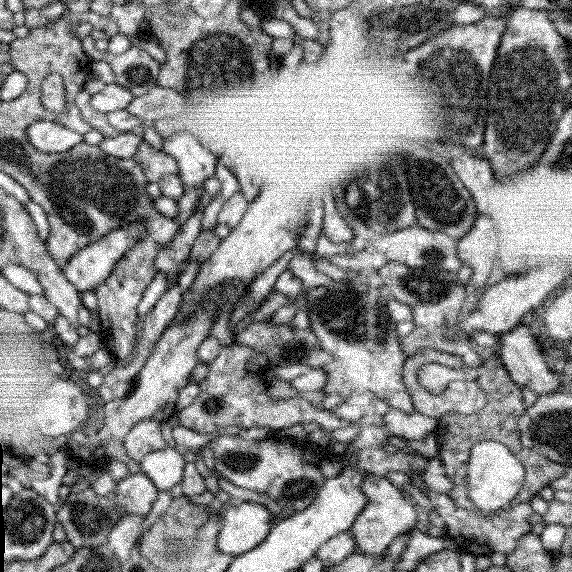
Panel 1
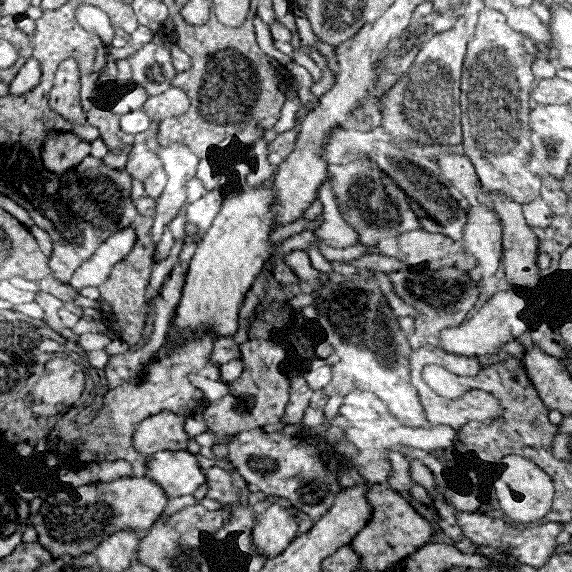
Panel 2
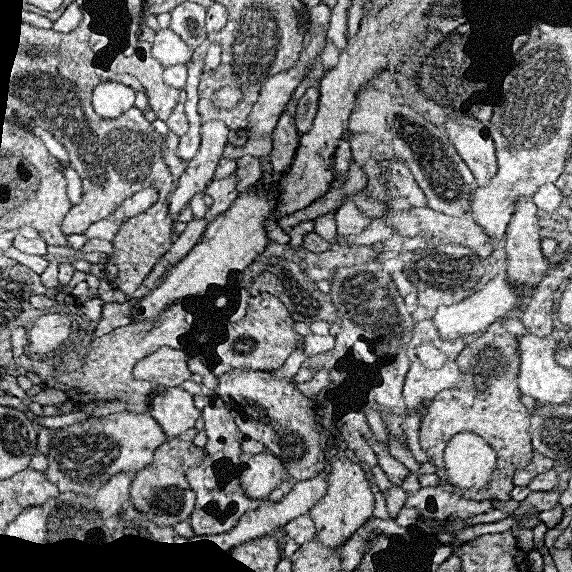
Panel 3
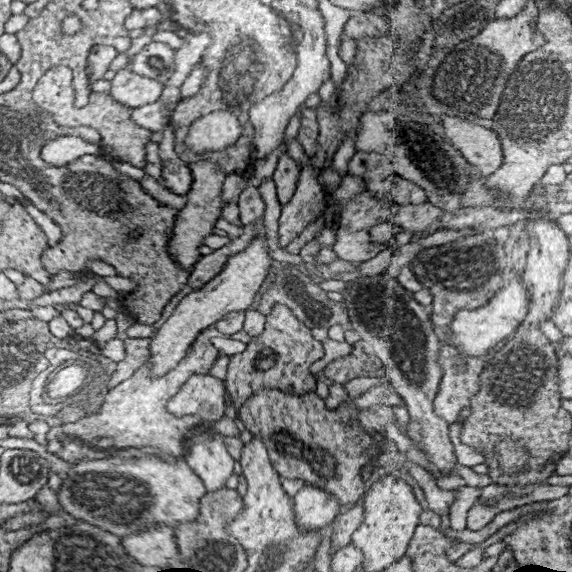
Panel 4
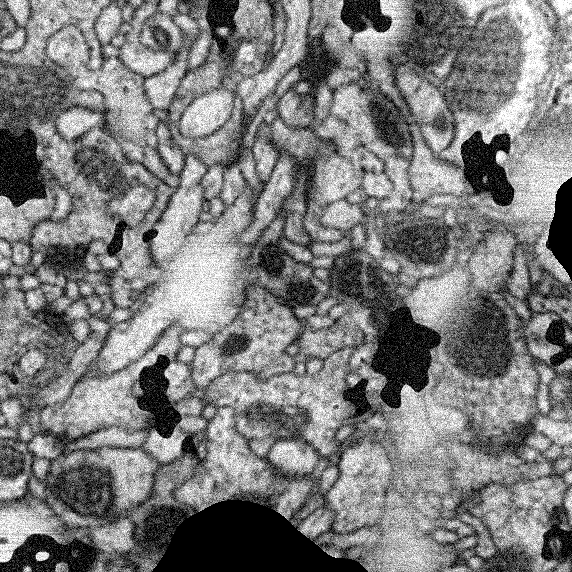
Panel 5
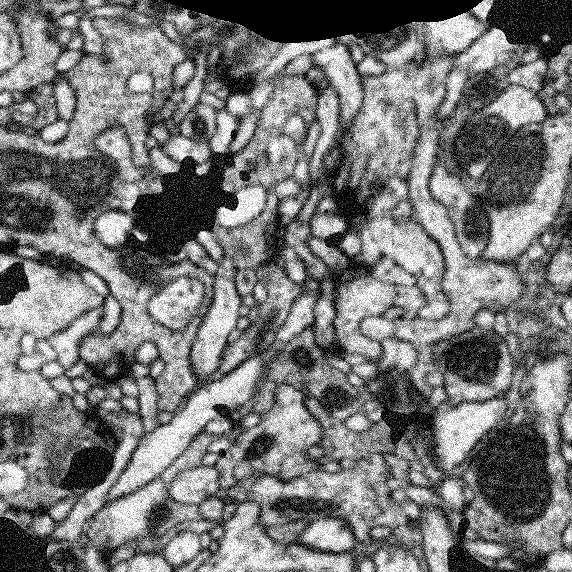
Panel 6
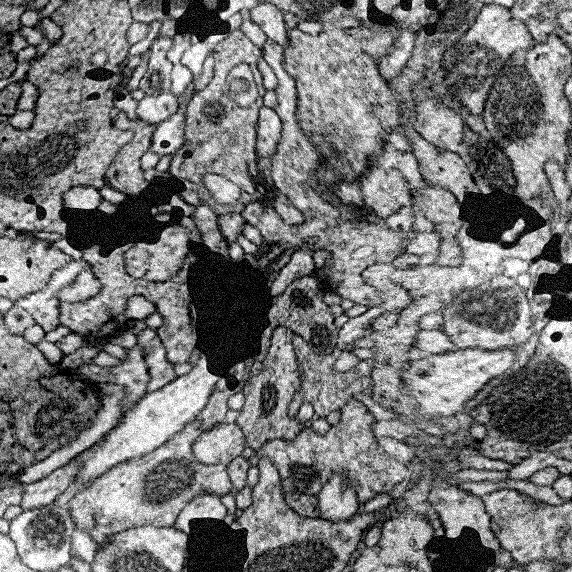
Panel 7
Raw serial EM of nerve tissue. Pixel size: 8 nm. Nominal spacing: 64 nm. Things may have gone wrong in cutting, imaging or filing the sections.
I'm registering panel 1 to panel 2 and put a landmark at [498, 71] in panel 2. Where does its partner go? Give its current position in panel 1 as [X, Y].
[538, 73]

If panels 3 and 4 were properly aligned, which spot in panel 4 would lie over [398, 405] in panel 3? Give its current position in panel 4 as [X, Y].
[434, 413]

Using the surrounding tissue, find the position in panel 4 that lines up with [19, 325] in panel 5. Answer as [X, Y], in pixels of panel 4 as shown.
[47, 353]

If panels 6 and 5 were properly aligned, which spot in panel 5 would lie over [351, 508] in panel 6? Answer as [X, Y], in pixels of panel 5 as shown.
[316, 415]

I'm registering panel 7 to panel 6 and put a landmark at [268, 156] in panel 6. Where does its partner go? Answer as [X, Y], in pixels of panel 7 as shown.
[228, 96]

